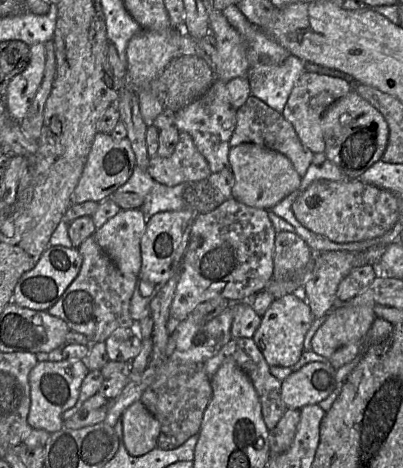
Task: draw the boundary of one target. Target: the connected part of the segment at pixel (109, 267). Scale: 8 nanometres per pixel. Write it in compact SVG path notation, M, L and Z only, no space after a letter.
M93 236L77 249L82 257L81 269L58 301L47 310L48 313L65 321L70 330L85 335L90 344L104 342L119 328L137 329L129 312L137 276L121 273Z

